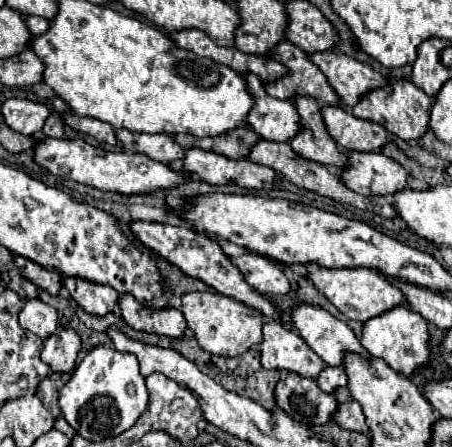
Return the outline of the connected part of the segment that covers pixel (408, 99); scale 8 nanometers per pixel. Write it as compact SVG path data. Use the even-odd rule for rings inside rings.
M397 79L397 81L389 81L385 87L365 93L357 101L357 105L351 109L351 113L359 119L369 119L369 121L383 125L389 133L393 133L401 139L419 139L427 131L429 113L431 113L433 103L435 103L435 99L429 97L423 89L415 87L411 81Z

